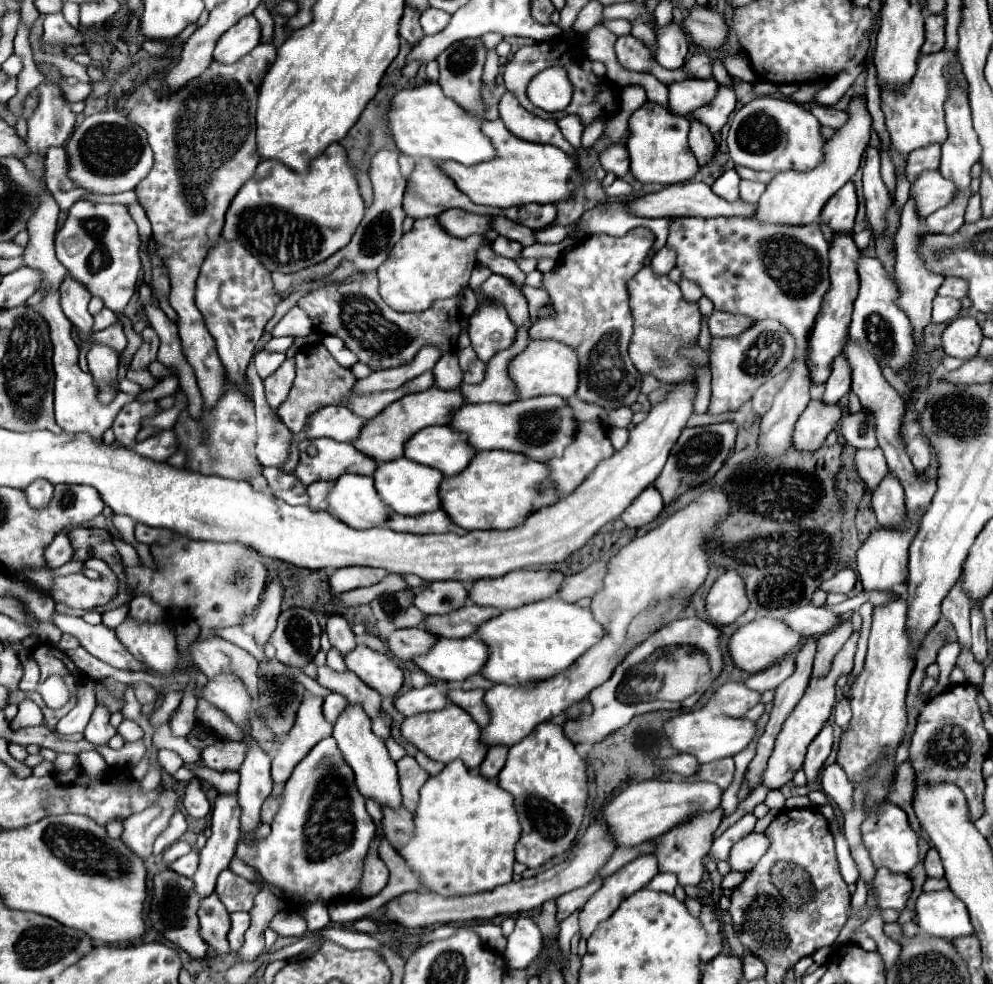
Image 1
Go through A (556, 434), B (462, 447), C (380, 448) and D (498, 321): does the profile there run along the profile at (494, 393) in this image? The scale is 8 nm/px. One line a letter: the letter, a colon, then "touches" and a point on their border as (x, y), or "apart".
A: touches (493, 401)
B: apart
C: touches (462, 394)
D: touches (506, 348)

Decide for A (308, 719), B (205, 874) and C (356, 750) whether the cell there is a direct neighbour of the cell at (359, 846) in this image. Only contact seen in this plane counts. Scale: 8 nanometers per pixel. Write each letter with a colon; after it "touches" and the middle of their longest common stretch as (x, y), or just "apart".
A: touches (306, 755)
B: touches (235, 846)
C: touches (349, 766)

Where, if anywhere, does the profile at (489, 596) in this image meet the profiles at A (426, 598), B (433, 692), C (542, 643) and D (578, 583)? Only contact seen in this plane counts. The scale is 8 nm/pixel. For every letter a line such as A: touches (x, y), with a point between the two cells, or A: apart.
A: touches (467, 594)
B: apart
C: touches (526, 604)
D: touches (558, 588)

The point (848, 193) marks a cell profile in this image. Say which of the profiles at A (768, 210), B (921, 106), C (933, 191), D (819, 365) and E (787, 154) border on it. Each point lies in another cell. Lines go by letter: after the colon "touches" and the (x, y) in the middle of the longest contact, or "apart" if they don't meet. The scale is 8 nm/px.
A: touches (829, 199)
B: apart
C: apart
D: touches (843, 232)
E: apart

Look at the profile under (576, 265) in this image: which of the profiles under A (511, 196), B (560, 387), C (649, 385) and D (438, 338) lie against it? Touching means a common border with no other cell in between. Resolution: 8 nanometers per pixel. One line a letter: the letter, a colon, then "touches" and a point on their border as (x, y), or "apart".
A: apart
B: touches (571, 348)
C: touches (640, 383)
D: apart

